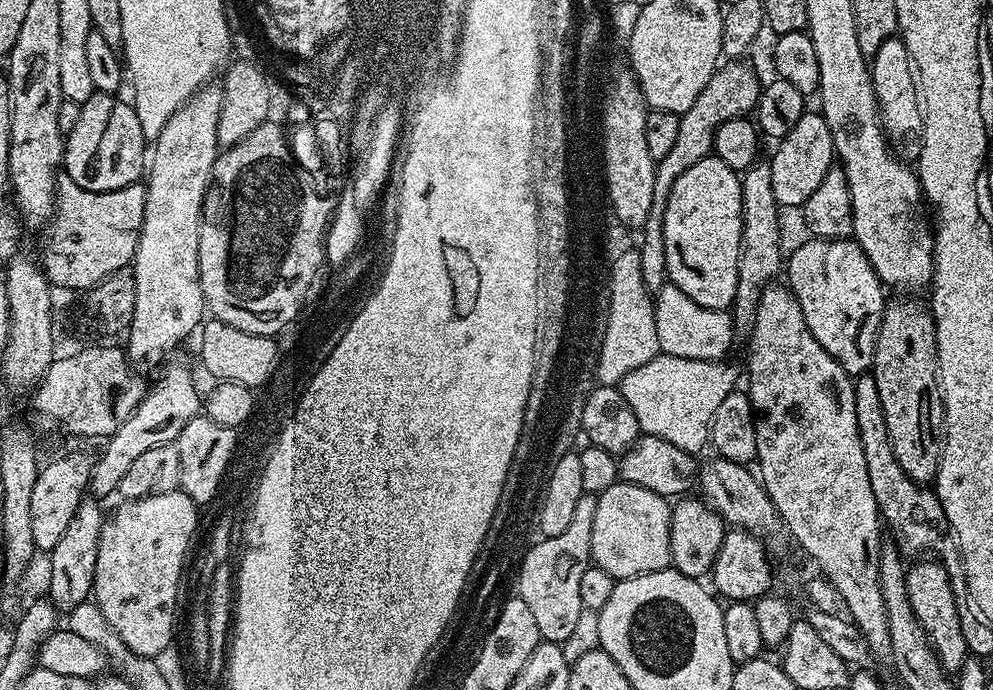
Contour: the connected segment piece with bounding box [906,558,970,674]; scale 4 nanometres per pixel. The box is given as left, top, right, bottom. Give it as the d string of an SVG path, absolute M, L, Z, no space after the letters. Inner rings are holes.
M920 558L909 563L906 568L906 594L910 594L910 606L914 606L914 614L945 672L955 674L960 671L962 662L969 659L966 638L962 635L962 622L958 618L958 606L954 598L954 590L950 578L946 574L943 563L936 558Z

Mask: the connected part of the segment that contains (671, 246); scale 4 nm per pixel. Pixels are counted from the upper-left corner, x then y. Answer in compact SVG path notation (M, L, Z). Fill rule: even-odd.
M710 154L706 158L702 158L702 162L694 162L694 166L690 166L690 170L686 170L686 174L682 174L682 178L678 178L678 182L674 182L674 186L670 190L670 198L666 202L664 245L666 246L666 270L670 283L678 286L678 290L682 290L682 294L686 294L686 298L694 298L694 302L698 302L698 306L706 306L710 310L731 309L733 302L736 301L736 291L738 290L738 258L740 257L741 242L742 186L740 185L740 176L733 168L726 166L726 162L722 162L716 155Z

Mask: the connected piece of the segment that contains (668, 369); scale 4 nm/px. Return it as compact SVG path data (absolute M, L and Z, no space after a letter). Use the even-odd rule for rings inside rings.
M659 354L641 368L626 374L618 387L626 402L630 402L630 410L634 410L634 418L638 418L643 435L666 438L666 442L674 442L678 450L700 454L704 444L706 448L710 440L707 427L712 423L714 410L718 410L726 394L733 392L737 384L735 370L724 360L699 360Z

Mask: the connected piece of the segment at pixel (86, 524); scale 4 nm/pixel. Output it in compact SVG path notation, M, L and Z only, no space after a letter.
M85 498L80 503L74 518L70 518L70 526L66 534L62 534L58 546L52 548L53 566L46 596L57 609L70 610L92 596L92 583L98 562L98 542L102 534L102 526L106 523L106 512L104 516L103 510L95 503L99 504L92 498Z

